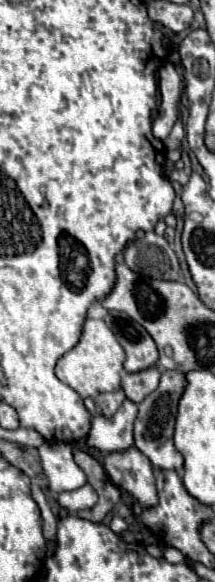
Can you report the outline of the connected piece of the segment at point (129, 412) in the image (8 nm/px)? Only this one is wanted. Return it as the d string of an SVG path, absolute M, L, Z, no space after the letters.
M127 399L111 417L95 413L91 417L91 429L87 433L87 447L95 447L105 455L131 449L135 415L137 415L137 405Z

